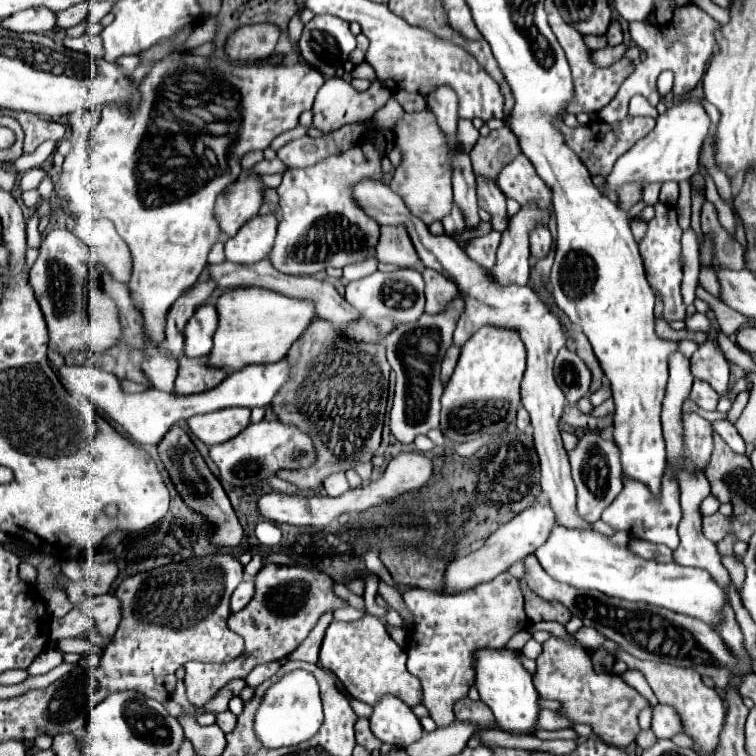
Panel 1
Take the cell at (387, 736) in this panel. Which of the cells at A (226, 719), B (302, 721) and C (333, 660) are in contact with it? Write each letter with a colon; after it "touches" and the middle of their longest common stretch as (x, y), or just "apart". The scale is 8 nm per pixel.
A: apart
B: apart
C: touches (396, 698)

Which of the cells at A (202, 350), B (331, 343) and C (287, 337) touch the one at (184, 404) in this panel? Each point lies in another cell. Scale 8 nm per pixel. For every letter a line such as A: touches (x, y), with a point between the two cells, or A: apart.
A: apart
B: touches (285, 382)
C: touches (256, 363)

